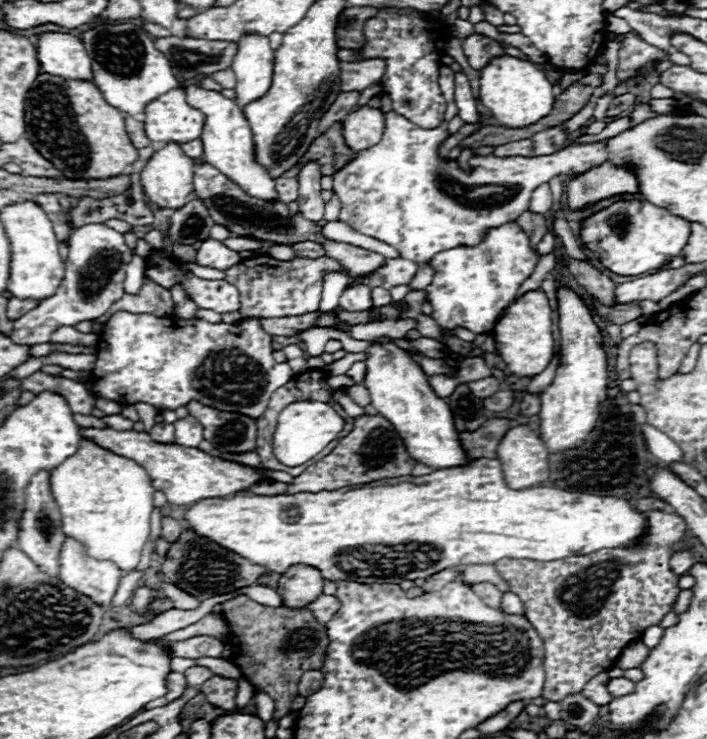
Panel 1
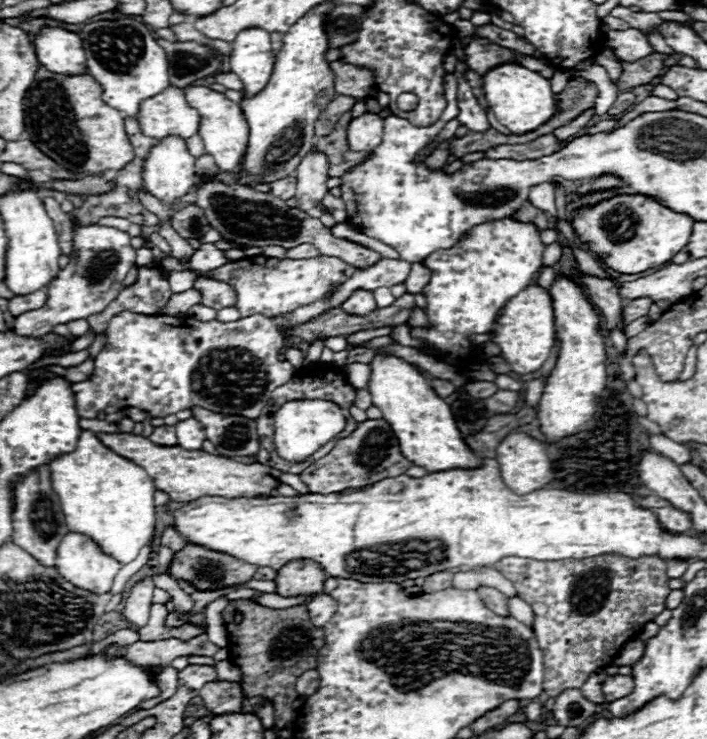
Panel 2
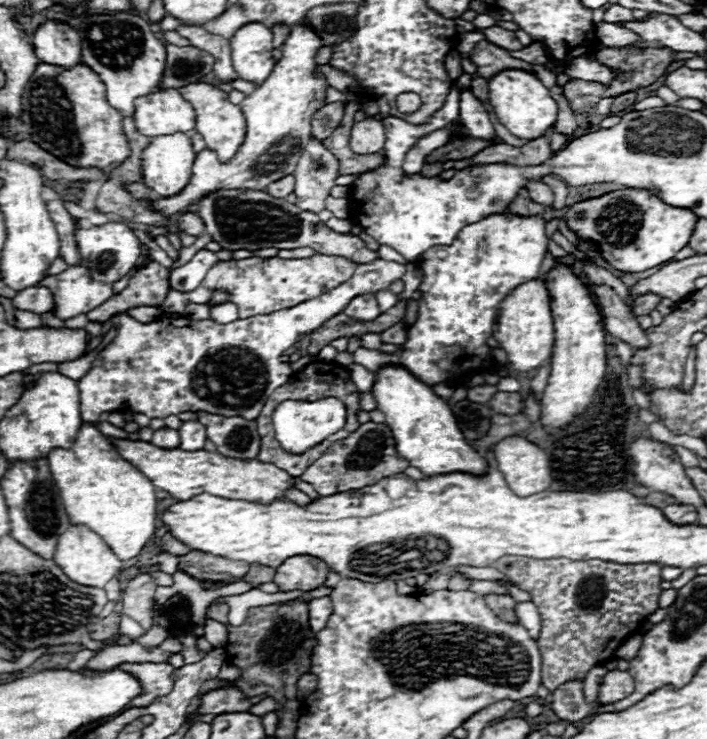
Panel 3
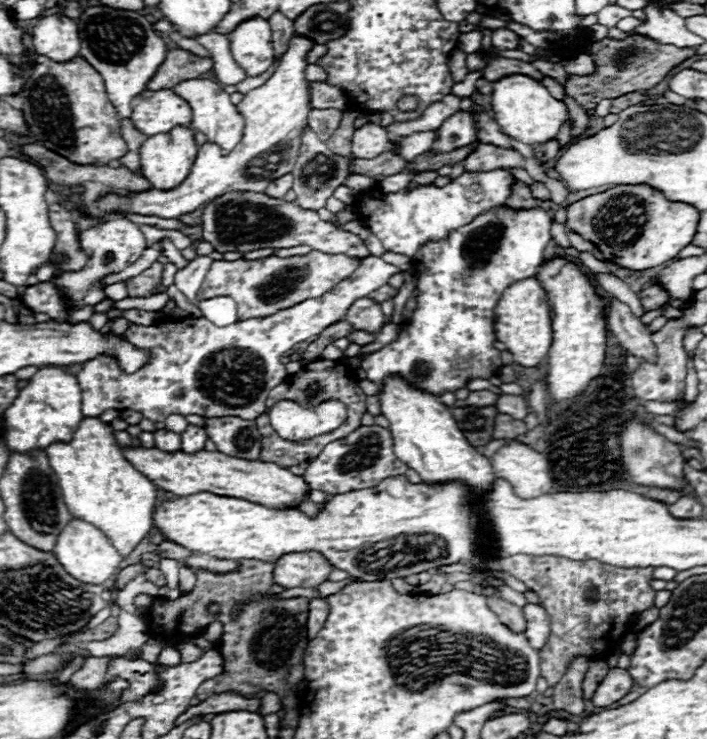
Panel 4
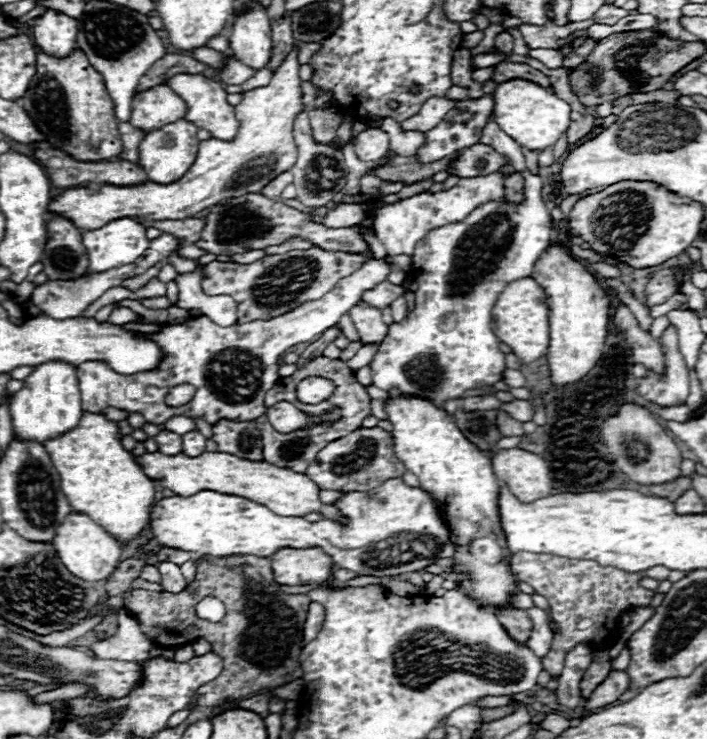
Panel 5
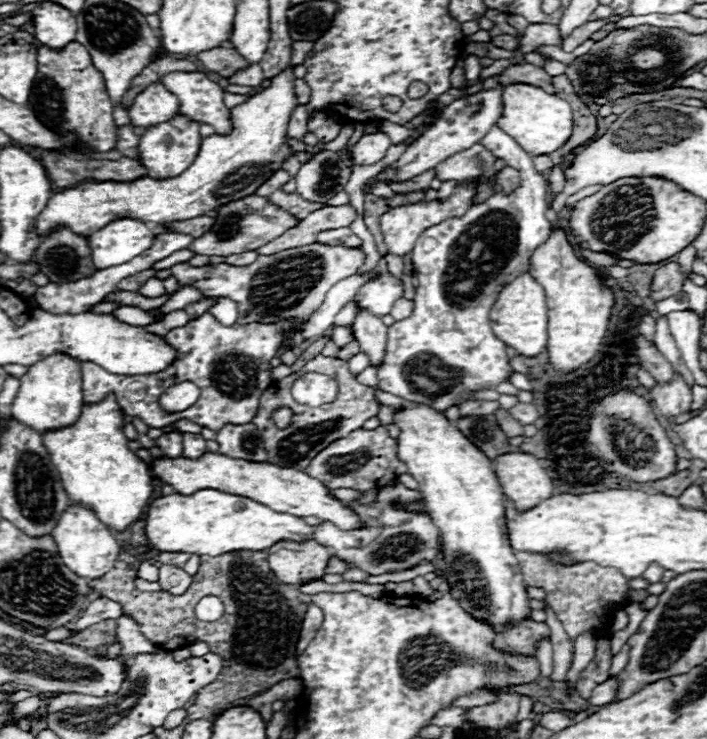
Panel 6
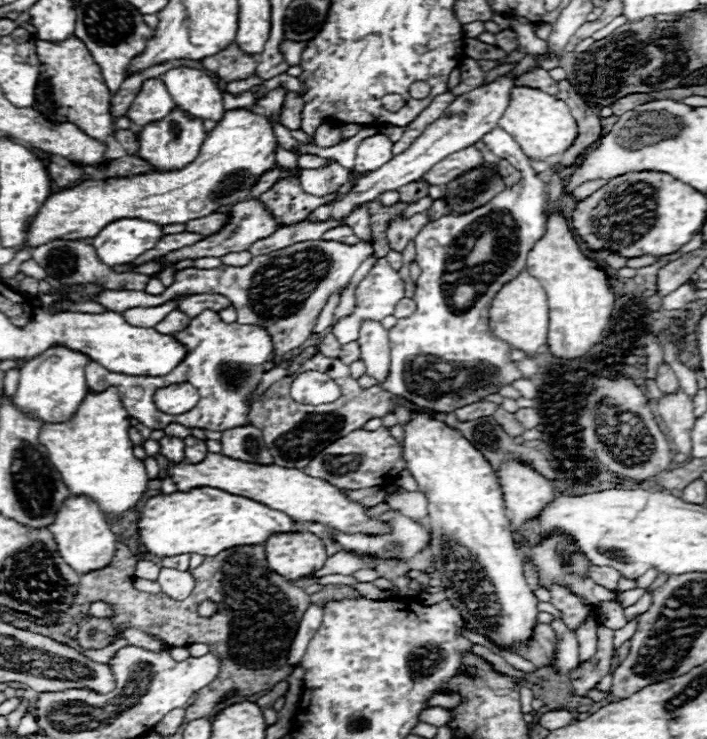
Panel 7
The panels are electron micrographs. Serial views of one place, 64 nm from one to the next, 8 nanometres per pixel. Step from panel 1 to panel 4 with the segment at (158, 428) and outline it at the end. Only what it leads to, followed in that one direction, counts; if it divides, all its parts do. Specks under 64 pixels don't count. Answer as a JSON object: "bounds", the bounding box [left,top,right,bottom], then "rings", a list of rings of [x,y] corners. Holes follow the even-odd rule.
{"bounds":[154,430,180,452],"rings":[[[156,430],[154,432],[156,448],[162,452],[178,452],[180,450],[180,434],[170,430]]]}

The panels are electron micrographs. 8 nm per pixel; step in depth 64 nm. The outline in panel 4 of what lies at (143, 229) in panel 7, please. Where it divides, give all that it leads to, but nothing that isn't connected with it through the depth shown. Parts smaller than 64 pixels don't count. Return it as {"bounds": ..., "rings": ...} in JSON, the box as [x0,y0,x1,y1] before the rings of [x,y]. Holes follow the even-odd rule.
{"bounds":[52,218,148,310],"rings":[[[116,218],[116,220],[110,220],[110,222],[98,224],[94,228],[88,228],[88,230],[84,230],[84,232],[78,234],[78,240],[80,240],[82,252],[86,252],[86,256],[88,256],[86,268],[82,268],[82,272],[70,272],[66,276],[52,278],[52,282],[70,300],[70,304],[72,304],[74,310],[80,310],[82,306],[88,306],[88,304],[94,306],[94,304],[102,302],[104,300],[104,290],[98,288],[98,282],[106,274],[124,270],[126,266],[134,264],[142,256],[142,252],[148,248],[146,240],[144,240],[144,234],[140,232],[138,224],[130,222],[128,218]]]}

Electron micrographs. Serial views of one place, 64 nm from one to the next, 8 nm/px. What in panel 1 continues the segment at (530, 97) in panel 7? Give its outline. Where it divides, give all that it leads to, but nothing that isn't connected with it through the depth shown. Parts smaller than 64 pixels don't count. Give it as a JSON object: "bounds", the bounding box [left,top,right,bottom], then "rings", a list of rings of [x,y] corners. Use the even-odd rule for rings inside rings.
{"bounds":[480,54,554,128],"rings":[[[508,54],[494,58],[480,72],[480,100],[492,112],[492,116],[506,128],[526,128],[548,116],[554,106],[552,84],[546,74],[534,64]]]}

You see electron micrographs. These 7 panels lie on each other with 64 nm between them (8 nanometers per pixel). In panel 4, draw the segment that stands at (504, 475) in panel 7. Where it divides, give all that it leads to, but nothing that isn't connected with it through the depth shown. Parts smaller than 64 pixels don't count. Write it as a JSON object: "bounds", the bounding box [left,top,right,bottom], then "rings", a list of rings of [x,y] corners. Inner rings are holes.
{"bounds":[490,442,552,498],"rings":[[[520,442],[502,446],[490,460],[494,474],[508,480],[520,498],[542,496],[552,488],[548,460]]]}

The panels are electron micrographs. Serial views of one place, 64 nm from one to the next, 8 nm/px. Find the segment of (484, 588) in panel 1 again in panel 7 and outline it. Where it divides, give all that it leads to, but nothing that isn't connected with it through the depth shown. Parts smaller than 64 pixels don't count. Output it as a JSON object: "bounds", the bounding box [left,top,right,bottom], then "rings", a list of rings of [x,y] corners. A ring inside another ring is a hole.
{"bounds":[518,624,556,668],"rings":[[[538,624],[530,646],[526,650],[520,650],[518,654],[540,668],[552,666],[556,654],[556,632],[548,624]]]}

